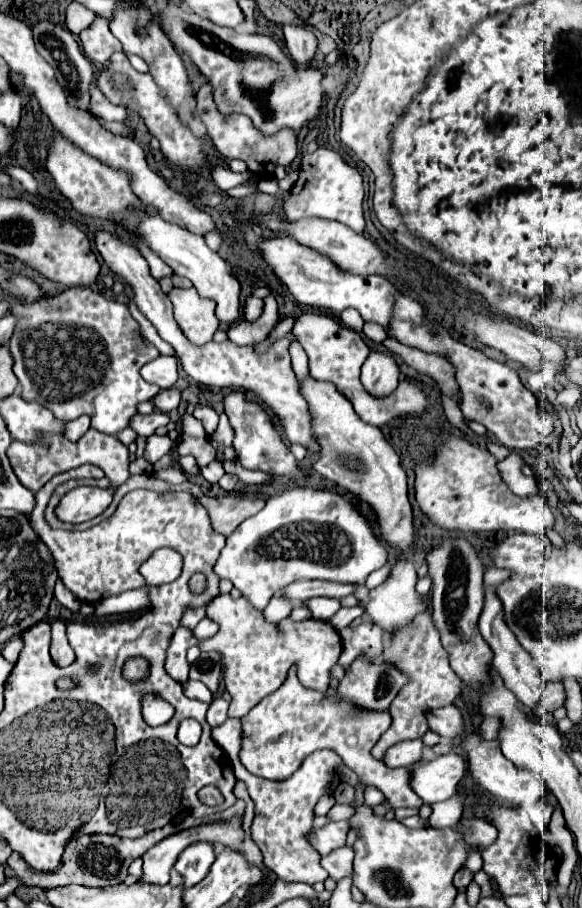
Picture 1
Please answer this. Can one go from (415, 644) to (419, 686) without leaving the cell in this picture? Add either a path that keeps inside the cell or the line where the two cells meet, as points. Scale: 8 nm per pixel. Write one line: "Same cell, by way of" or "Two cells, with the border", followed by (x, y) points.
Same cell, by way of (414, 675), (424, 685)

